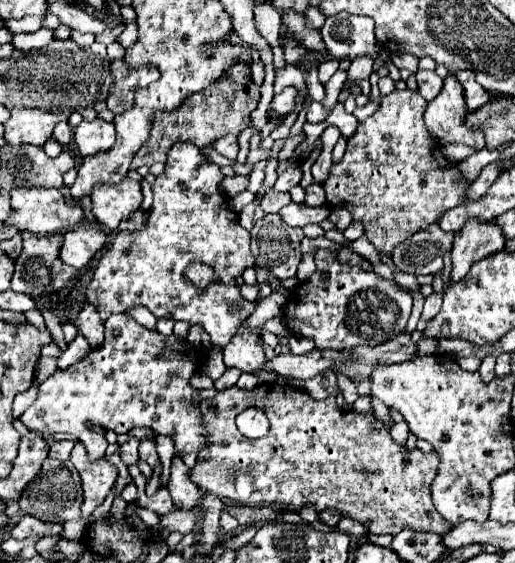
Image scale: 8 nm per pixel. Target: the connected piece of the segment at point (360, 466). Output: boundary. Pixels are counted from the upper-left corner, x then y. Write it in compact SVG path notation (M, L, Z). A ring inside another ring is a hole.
M279 382L259 384L253 390L239 390L237 386L227 388L215 398L203 400L201 412L209 446L199 452L197 464L193 470L189 470L189 476L201 490L215 494L221 500L239 502L243 506L275 506L289 510L299 510L303 504L311 502L319 512L333 508L343 516L359 520L373 534L395 536L409 528L443 536L451 530L451 524L435 510L429 492L439 464L437 454L425 454L421 450L407 452L401 444L393 442L389 436L389 426L377 420L373 414L363 416L353 410L345 412L337 406L333 396L315 400L307 392L295 390L293 386L281 386ZM249 406L257 406L267 414L271 422L267 436L249 440L237 430L235 416Z

